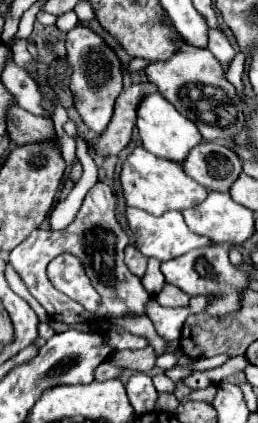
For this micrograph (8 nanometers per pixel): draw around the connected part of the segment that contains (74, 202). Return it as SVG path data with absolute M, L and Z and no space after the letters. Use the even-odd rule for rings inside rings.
M78 136L76 142L78 142L76 156L78 156L78 160L80 160L82 166L84 166L84 174L82 174L82 178L76 182L76 186L72 188L72 192L70 192L62 202L58 202L56 208L52 210L52 214L50 214L50 230L62 230L62 228L66 228L66 226L74 220L76 212L80 210L82 200L84 200L84 196L88 194L88 188L92 188L92 184L98 182L96 164L94 164L94 160L92 160L92 156L90 156L90 152L88 152L88 144L86 144L84 138L80 138L80 136Z

